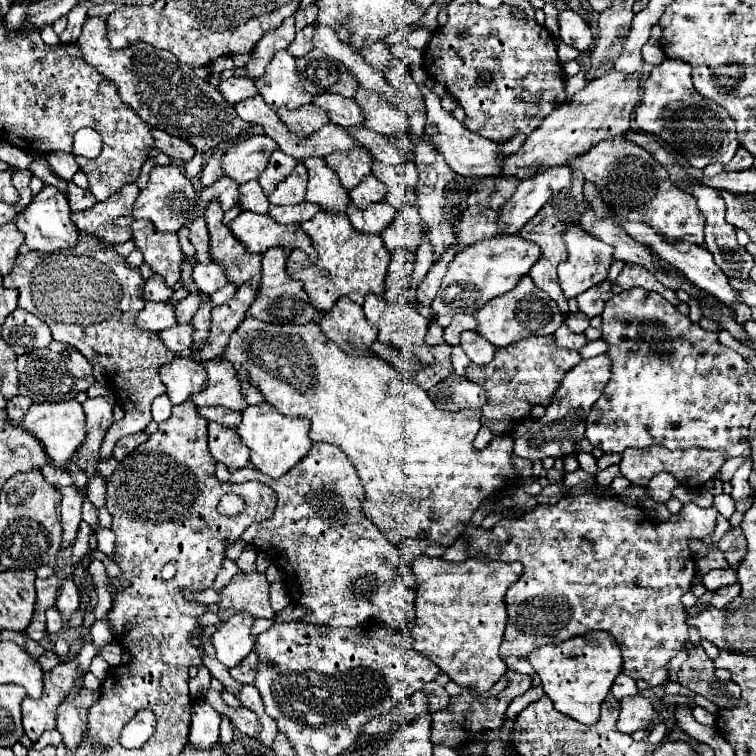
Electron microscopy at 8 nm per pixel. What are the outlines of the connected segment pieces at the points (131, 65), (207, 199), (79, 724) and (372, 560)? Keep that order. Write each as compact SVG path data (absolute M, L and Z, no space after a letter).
M87 18L77 44L83 50L83 60L119 88L123 102L129 104L143 122L191 142L197 152L209 152L221 142L243 136L255 126L243 122L235 114L233 104L229 104L215 86L195 76L195 72L183 66L171 52L157 50L143 42L113 50L107 42L107 30L101 18Z
M219 178L213 186L201 190L201 194L199 194L199 212L197 214L205 216L205 210L213 200L217 200L221 204L221 210L227 212L237 204L237 198L239 198L239 184L231 178Z
M81 688L81 692L71 694L67 702L61 704L57 714L57 730L63 736L63 744L67 748L81 746L83 738L87 738L87 714L89 708L99 700L99 690Z
M315 442L309 454L279 480L273 480L255 468L239 468L231 472L229 482L245 480L261 480L263 484L271 486L277 494L277 508L275 514L263 524L249 526L241 538L255 550L265 552L267 558L283 572L285 582L293 582L297 586L297 590L289 590L289 596L293 604L307 608L305 616L301 618L303 622L317 626L327 624L335 628L353 628L373 618L385 622L393 630L401 630L413 622L413 592L397 574L399 550L387 542L383 532L379 532L379 528L361 512L361 502L365 498L361 480L349 458L337 446Z

